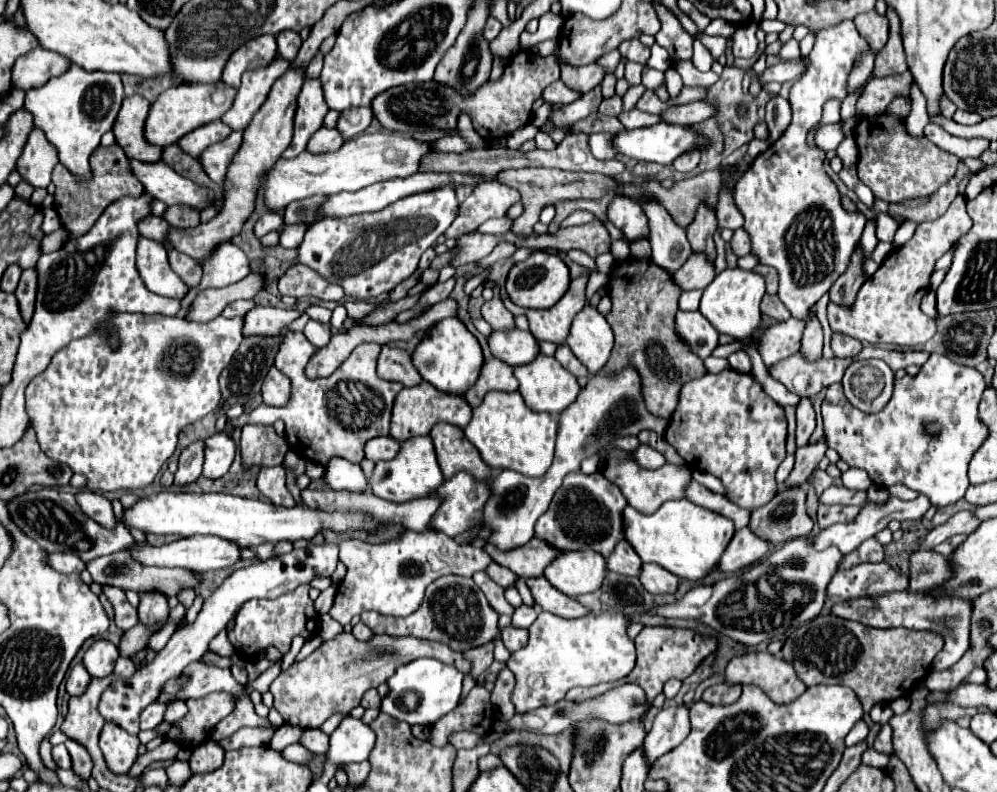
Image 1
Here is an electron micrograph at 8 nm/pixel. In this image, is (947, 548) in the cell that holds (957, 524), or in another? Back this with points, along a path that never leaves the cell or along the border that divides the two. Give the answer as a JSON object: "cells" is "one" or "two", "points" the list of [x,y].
{"cells":"two","points":[[934,550],[934,547],[956,535],[965,535],[966,537]]}

